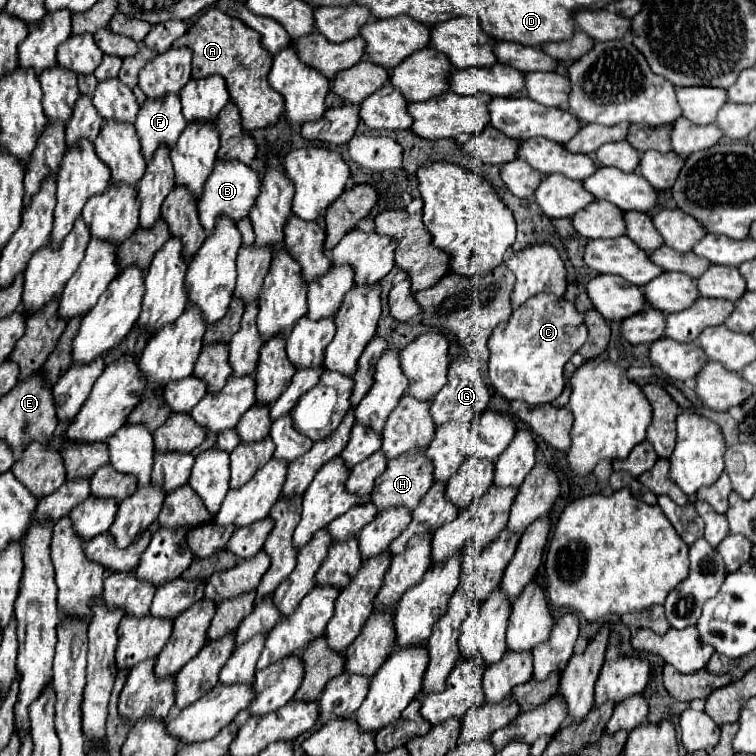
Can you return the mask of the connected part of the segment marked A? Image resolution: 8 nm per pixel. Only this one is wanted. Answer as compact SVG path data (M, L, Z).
M210 7L200 15L200 19L184 33L176 47L190 47L192 49L192 77L206 77L206 75L222 75L228 85L230 99L238 105L242 115L242 127L246 131L254 131L258 127L268 127L278 121L280 113L284 111L284 97L268 85L268 73L272 65L270 53L262 49L258 31L250 29L242 21L228 17L216 7Z

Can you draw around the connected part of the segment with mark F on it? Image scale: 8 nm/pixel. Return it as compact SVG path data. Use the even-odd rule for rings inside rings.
M170 93L170 97L158 97L158 101L146 99L138 111L134 125L146 159L152 159L154 151L162 143L174 145L186 127L178 95Z

